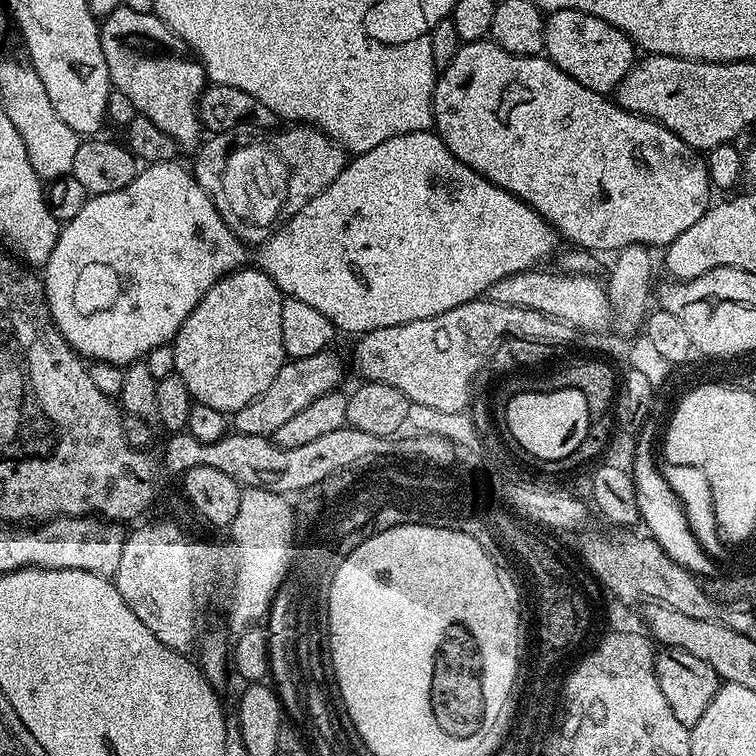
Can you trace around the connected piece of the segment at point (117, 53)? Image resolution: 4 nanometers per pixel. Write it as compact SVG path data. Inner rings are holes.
M123 6L114 9L109 16L103 17L100 24L100 41L102 54L106 54L112 87L115 91L126 94L135 111L141 116L150 118L154 126L166 130L166 134L170 134L170 138L174 138L181 149L192 147L195 149L202 140L200 93L206 87L204 65L195 58L182 56L182 46L158 50L158 40L146 36L146 32L150 32L148 26L150 24L144 24L144 14L138 14L138 10L130 10ZM156 52L160 52L162 56L166 52L168 58L162 56L154 58ZM188 68L190 76L194 78L194 84L190 82L190 94L172 92L174 86L176 90L180 90L178 80L184 76Z

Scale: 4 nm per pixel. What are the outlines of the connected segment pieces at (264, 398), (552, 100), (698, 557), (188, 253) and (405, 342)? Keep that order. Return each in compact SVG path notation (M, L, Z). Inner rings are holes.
M325 350L318 354L310 354L310 358L285 359L284 365L274 374L274 382L254 398L254 402L246 402L242 410L234 414L235 431L242 434L271 437L283 426L298 410L310 406L314 398L322 398L322 394L337 391L341 387L340 379L344 376L344 364L332 353Z
M485 38L482 40L470 40L461 43L458 54L454 54L454 62L450 62L450 66L446 66L436 77L436 85L432 91L432 123L434 125L434 131L439 136L440 141L444 143L453 154L462 161L466 166L470 166L478 174L482 174L490 182L494 182L502 190L506 190L510 194L514 194L520 200L525 200L531 208L533 208L537 214L544 217L549 222L554 222L554 227L561 237L566 236L575 247L583 248L593 254L601 254L600 252L609 252L609 254L615 254L620 251L621 248L630 246L631 244L643 244L645 246L667 246L674 242L674 238L678 238L678 234L683 234L685 230L690 230L690 226L694 226L694 222L698 222L698 218L702 218L702 214L713 203L714 197L714 185L712 180L708 176L708 161L697 149L690 147L686 142L682 142L682 138L678 138L670 130L666 130L666 126L662 126L657 120L647 120L644 116L635 116L632 112L627 112L625 108L621 108L616 103L615 99L609 98L603 92L595 92L590 90L586 86L582 86L582 82L574 82L574 78L570 78L570 74L566 74L562 71L557 64L552 63L551 60L545 58L543 55L539 56L515 56L510 54L506 50L502 50L502 46L498 46L491 38Z
M653 403L651 416L644 421L643 427L640 428L639 441L636 443L634 466L632 467L632 477L635 482L635 493L638 494L638 508L643 527L647 527L647 533L658 542L664 549L666 554L673 558L674 562L678 562L680 566L691 574L700 578L713 577L718 568L717 561L708 556L702 550L701 544L698 542L690 530L688 521L686 520L685 511L682 510L680 501L674 490L671 490L669 483L666 482L659 470L657 460L654 460L654 440L658 438L658 424L655 417L661 416L662 408L660 403Z
M176 160L158 162L147 165L141 170L136 176L136 180L130 182L130 186L126 186L122 190L114 190L114 194L102 194L89 198L86 206L82 206L82 210L78 210L78 214L74 214L74 218L61 227L58 242L50 254L48 263L42 268L44 297L48 300L48 309L52 312L53 324L78 355L89 361L101 360L104 364L127 366L143 361L148 352L158 346L172 344L182 322L186 322L186 318L192 313L194 306L198 306L198 302L202 302L202 298L210 290L210 286L217 284L223 276L228 276L231 272L236 272L249 263L248 248L249 245L232 233L230 226L226 226L226 222L218 214L214 202L205 194L200 183L196 181L195 175L189 169L187 172Z
M477 298L431 318L363 333L357 339L360 341L356 344L356 368L369 381L377 380L402 390L402 394L406 394L410 402L432 406L436 410L462 412L469 407L467 404L472 396L472 383L475 382L480 367L486 364L496 345L509 334L522 336L526 340L549 342L548 340L568 340L574 332L563 320L556 320L538 310L528 310L522 306L502 306L487 298Z

